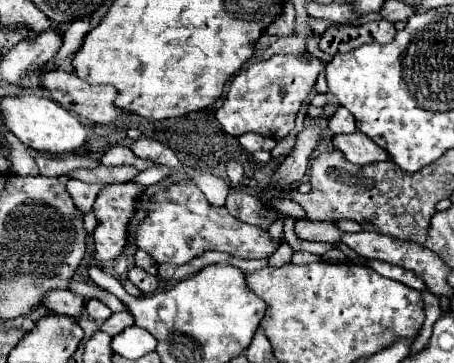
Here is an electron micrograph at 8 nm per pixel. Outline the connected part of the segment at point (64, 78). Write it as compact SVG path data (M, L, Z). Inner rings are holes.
M61 69L43 73L41 83L49 89L51 99L93 123L111 123L121 113L115 105L117 89L111 85L89 85L75 73Z

